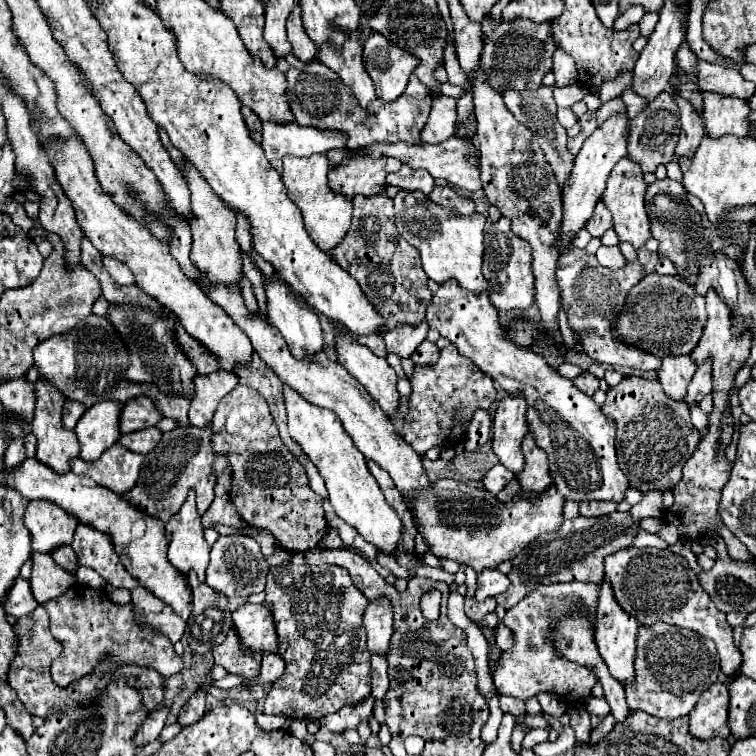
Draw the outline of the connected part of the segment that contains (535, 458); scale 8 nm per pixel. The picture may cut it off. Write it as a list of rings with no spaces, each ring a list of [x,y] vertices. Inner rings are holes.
[[[530,435],[522,441],[522,453],[526,465],[518,475],[518,483],[522,491],[532,493],[534,497],[518,495],[510,503],[500,503],[486,489],[474,489],[452,479],[440,479],[432,483],[432,489],[410,501],[410,509],[418,521],[418,531],[424,535],[436,557],[462,561],[476,573],[482,573],[484,569],[496,569],[506,559],[514,559],[516,553],[538,535],[552,533],[564,523],[564,499],[552,485],[546,453],[536,447]]]

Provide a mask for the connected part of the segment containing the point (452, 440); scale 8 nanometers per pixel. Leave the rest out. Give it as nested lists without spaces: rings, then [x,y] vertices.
[[[456,345],[444,347],[436,365],[414,365],[410,385],[412,393],[408,397],[408,415],[402,437],[420,455],[424,455],[432,447],[456,447],[456,443],[464,439],[472,415],[478,409],[488,411],[496,397],[492,377],[476,369],[476,365],[468,361],[468,357],[462,357]]]

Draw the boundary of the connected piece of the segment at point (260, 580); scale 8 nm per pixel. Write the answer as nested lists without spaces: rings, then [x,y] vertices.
[[[220,537],[212,545],[210,553],[210,565],[206,569],[206,583],[216,591],[226,595],[228,599],[232,597],[248,597],[252,593],[264,591],[266,585],[266,575],[268,575],[268,563],[264,555],[260,553],[260,545],[252,537]]]

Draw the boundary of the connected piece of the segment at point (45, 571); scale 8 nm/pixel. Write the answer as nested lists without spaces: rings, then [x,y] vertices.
[[[36,551],[32,553],[30,587],[38,603],[56,599],[60,593],[64,593],[72,585],[74,585],[74,577],[66,573],[62,567],[58,567],[52,561],[52,557],[44,553],[36,553]]]

